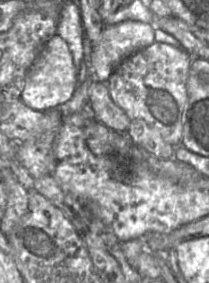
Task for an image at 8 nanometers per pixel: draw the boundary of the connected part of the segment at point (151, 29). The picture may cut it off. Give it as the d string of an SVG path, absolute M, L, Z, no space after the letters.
M126 20L115 25L105 25L99 43L92 48L90 67L93 77L105 83L117 65L135 51L155 42L155 25L140 21Z

